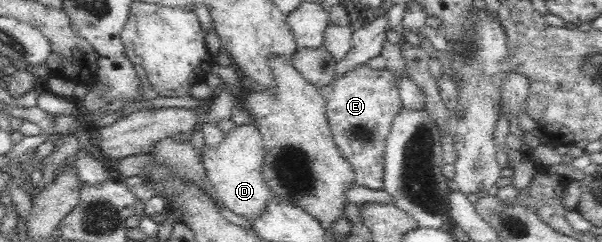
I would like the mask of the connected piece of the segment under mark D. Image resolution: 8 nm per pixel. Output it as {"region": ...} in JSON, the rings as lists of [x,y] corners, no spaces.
{"region":[[[254,124],[237,125],[233,132],[225,133],[225,140],[221,144],[217,144],[215,148],[209,148],[207,145],[203,150],[203,164],[205,164],[207,178],[224,206],[239,216],[254,219],[265,210],[267,200],[272,194],[262,173],[266,153],[262,134]]]}

